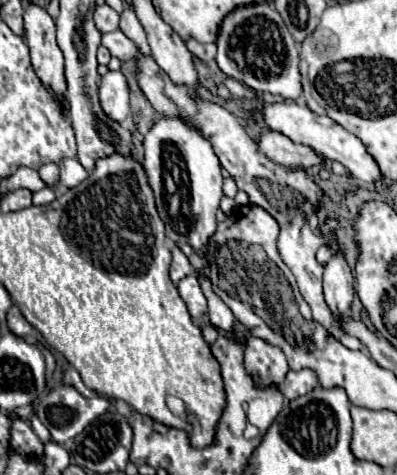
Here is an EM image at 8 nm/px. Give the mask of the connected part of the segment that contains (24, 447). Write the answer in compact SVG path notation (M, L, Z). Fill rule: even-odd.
M20 418L12 420L12 436L10 436L12 448L22 456L38 456L44 452L44 444L40 438L32 432L30 424L26 424Z

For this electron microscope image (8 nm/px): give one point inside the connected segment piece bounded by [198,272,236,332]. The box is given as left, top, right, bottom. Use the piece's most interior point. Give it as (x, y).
(220, 317)

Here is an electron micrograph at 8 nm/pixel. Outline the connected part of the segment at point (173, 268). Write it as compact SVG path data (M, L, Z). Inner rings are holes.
M172 246L172 264L170 264L170 280L176 284L180 282L184 276L192 274L194 268L190 266L188 258L184 256L184 252L178 246Z

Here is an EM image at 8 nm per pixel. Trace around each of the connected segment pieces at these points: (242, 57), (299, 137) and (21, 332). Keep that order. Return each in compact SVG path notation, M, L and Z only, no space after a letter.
M262 2L236 8L224 18L216 44L216 62L226 76L238 82L242 80L248 88L256 92L270 92L282 96L284 100L298 100L302 96L296 40L290 36L284 20L270 4Z
M272 102L272 104L264 104L260 110L252 110L246 112L248 118L252 116L260 116L258 124L266 130L274 130L280 132L284 136L288 136L292 142L296 144L308 144L310 148L314 148L318 154L322 154L324 158L330 160L338 160L342 162L350 174L354 178L358 178L364 184L372 184L376 178L380 178L380 168L374 162L374 158L366 152L364 144L359 138L353 134L348 134L342 126L338 126L334 120L330 120L328 116L318 116L314 112L310 112L306 106L298 106L296 102Z
M16 304L8 310L8 326L16 336L26 336L32 332L32 326L26 322L26 318L22 316L22 312Z

